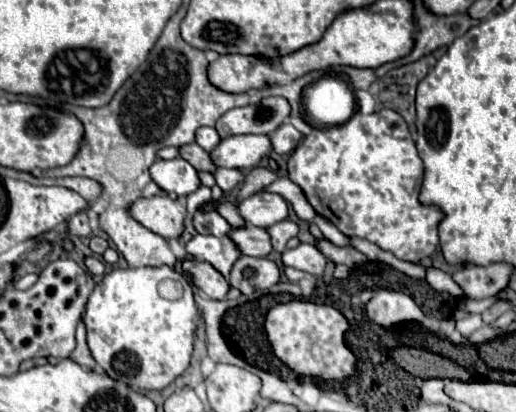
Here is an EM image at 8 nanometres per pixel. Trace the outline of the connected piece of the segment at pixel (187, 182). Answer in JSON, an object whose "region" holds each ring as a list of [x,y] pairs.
{"region":[[[175,157],[171,161],[159,159],[149,169],[151,179],[165,191],[175,195],[189,195],[195,189],[201,187],[197,171],[181,157]]]}

